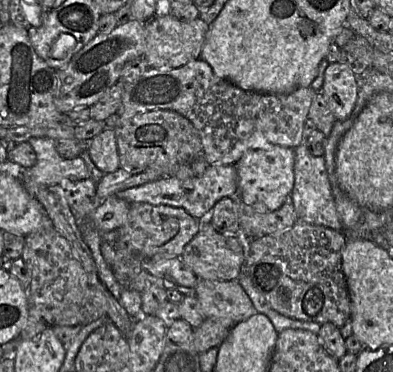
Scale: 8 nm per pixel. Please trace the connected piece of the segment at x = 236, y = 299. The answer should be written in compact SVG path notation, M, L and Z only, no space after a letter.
M199 279L195 297L205 318L219 319L227 328L232 328L257 314L238 280Z

